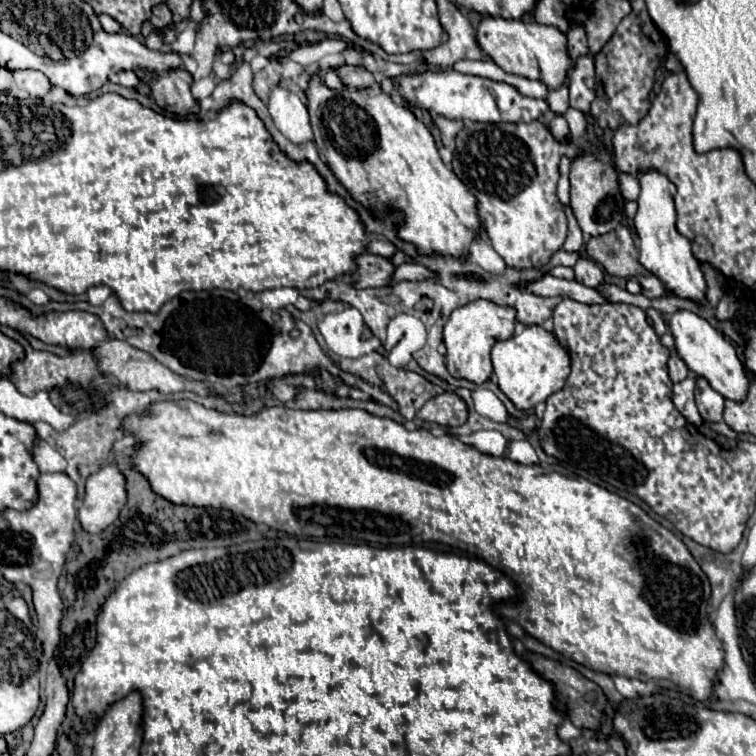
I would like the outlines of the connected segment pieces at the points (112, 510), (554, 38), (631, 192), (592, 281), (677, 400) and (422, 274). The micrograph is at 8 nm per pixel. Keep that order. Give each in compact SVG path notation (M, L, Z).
M106 464L86 482L86 494L78 510L78 522L88 534L98 534L118 518L124 504L124 476L114 464Z
M482 18L476 30L478 44L504 72L518 74L530 80L540 80L548 90L558 90L574 68L574 60L568 54L566 34L560 34L556 26L544 26L538 22L504 20L504 18Z
M620 172L620 190L626 200L636 200L640 194L640 184L636 176L630 176L626 172Z
M584 256L578 258L578 262L574 266L574 274L576 274L576 280L582 282L584 286L598 286L602 282L600 266L594 260L584 258Z
M686 378L686 380L678 382L678 384L674 384L674 388L672 388L672 392L674 392L672 400L674 400L674 406L678 408L678 412L680 412L690 424L694 424L694 426L700 428L704 422L702 422L702 416L700 416L696 404L694 404L694 384L696 384L696 382L690 380L690 378Z
M402 264L396 268L396 274L392 274L392 286L402 280L424 280L430 276L432 272L420 264Z

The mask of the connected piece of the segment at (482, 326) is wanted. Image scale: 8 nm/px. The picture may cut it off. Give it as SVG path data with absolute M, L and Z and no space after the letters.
M476 300L476 302L470 302L466 306L456 308L450 314L448 322L444 324L444 344L448 348L448 352L446 352L448 372L454 378L464 378L464 380L470 380L474 384L484 384L492 376L492 362L490 362L490 350L492 350L492 346L496 342L508 340L514 334L514 326L516 326L516 314L514 314L514 310L512 308L506 308L506 306L492 304L488 300Z

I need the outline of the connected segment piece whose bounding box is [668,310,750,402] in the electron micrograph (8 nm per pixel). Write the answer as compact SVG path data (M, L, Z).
M682 310L682 312L676 312L670 318L668 328L670 328L672 336L674 336L678 356L686 362L686 366L690 370L694 370L698 376L704 376L710 382L710 386L718 394L722 394L724 398L734 400L734 402L744 402L746 400L748 388L750 388L746 368L740 362L734 346L706 318L694 314L694 312Z

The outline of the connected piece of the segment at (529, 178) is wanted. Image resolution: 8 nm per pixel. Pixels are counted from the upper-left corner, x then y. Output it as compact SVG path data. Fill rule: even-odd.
M538 120L516 122L516 124L466 124L456 138L456 150L452 160L454 174L468 186L468 190L478 198L478 210L484 230L492 242L492 248L502 256L506 266L516 270L540 268L550 262L552 254L562 248L566 240L566 214L564 206L558 202L556 184L560 178L560 160L568 156L570 160L580 154L580 146L574 142L558 142L552 138L550 130Z

